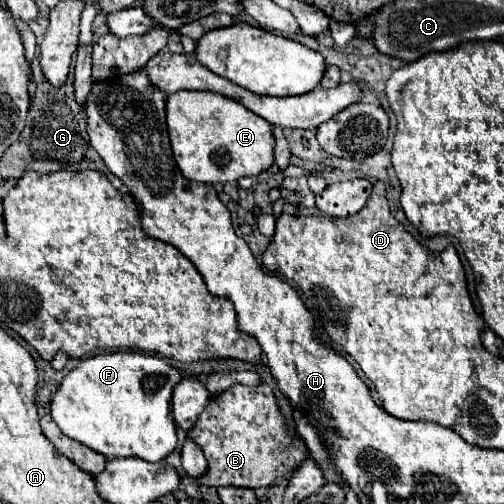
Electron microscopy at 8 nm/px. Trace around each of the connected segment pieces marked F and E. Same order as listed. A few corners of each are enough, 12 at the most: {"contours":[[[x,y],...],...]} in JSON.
{"contours":[[[142,353],[80,361],[52,397],[70,439],[112,457],[176,449],[184,373]],[[176,91],[166,123],[182,175],[252,177],[272,125],[210,91]]]}

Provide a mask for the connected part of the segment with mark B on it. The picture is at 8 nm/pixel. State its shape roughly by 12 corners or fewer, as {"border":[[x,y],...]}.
{"border":[[266,383],[212,395],[196,483],[270,487],[306,457]]}

